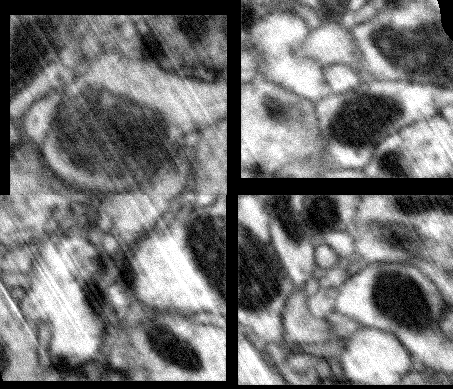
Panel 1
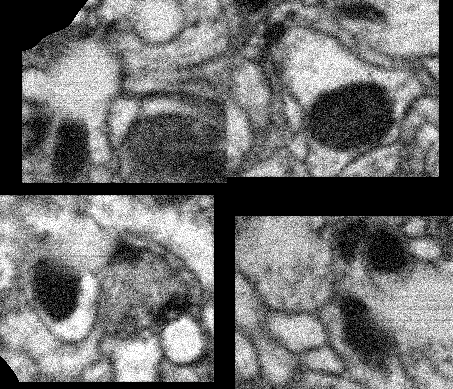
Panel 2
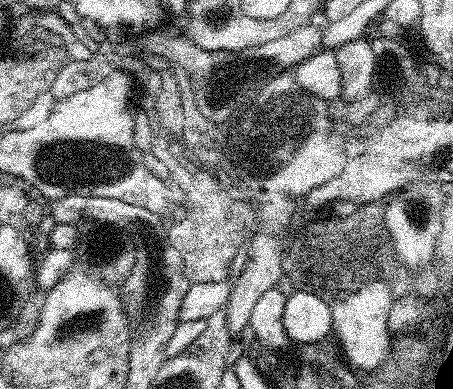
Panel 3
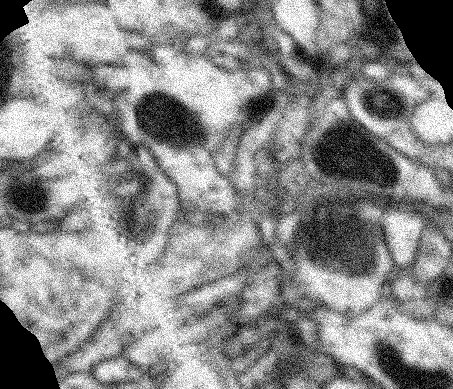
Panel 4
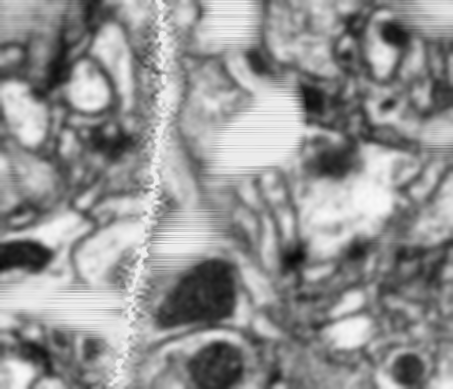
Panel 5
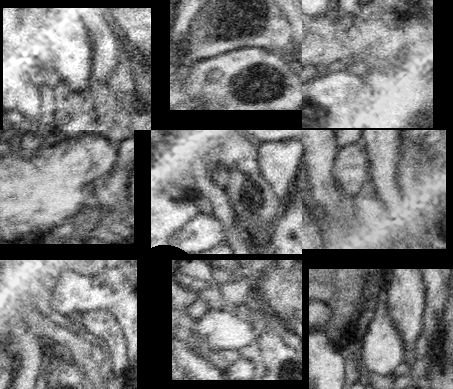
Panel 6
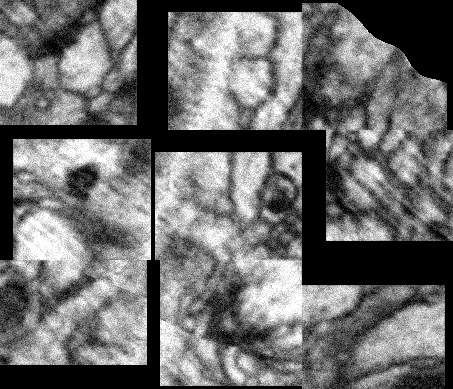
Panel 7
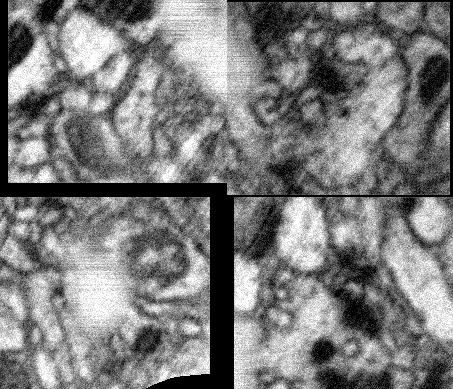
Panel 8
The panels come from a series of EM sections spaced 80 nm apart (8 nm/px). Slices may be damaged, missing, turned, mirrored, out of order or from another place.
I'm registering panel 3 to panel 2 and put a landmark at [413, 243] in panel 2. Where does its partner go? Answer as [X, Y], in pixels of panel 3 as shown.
[68, 252]

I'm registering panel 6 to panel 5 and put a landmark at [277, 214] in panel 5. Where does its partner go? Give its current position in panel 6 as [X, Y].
[112, 340]

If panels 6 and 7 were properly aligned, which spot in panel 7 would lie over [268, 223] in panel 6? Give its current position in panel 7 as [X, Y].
[18, 323]

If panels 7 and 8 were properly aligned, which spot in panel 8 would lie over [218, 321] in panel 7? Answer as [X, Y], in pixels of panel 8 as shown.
[48, 213]

